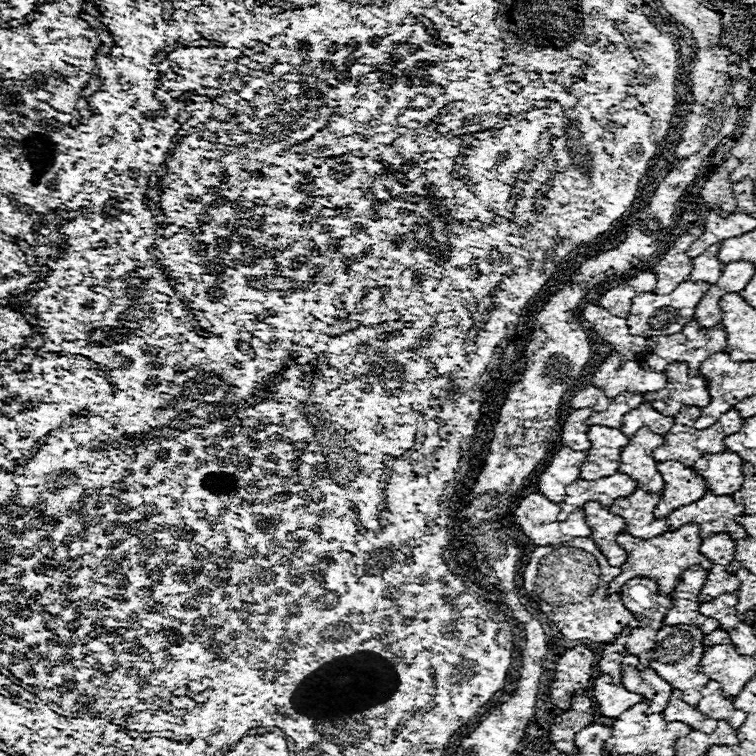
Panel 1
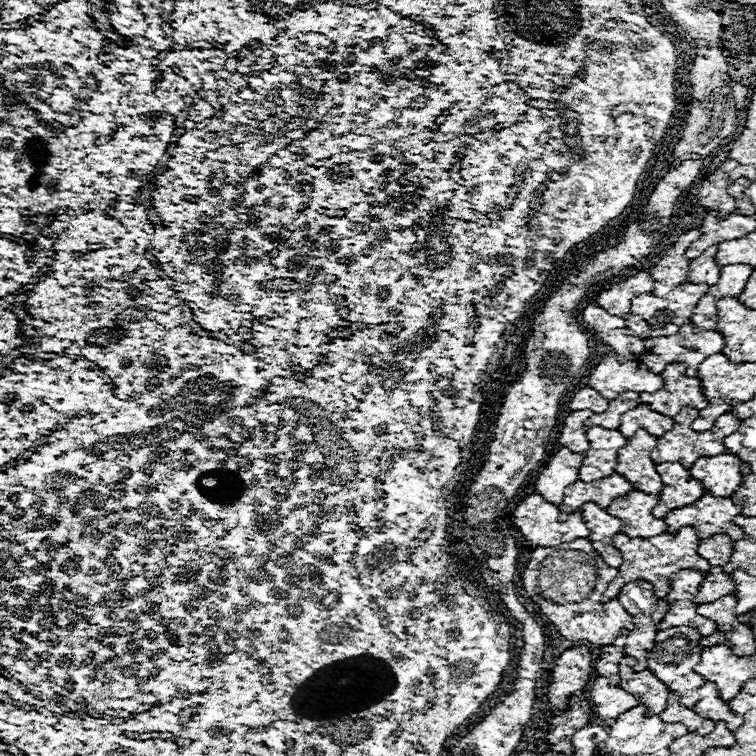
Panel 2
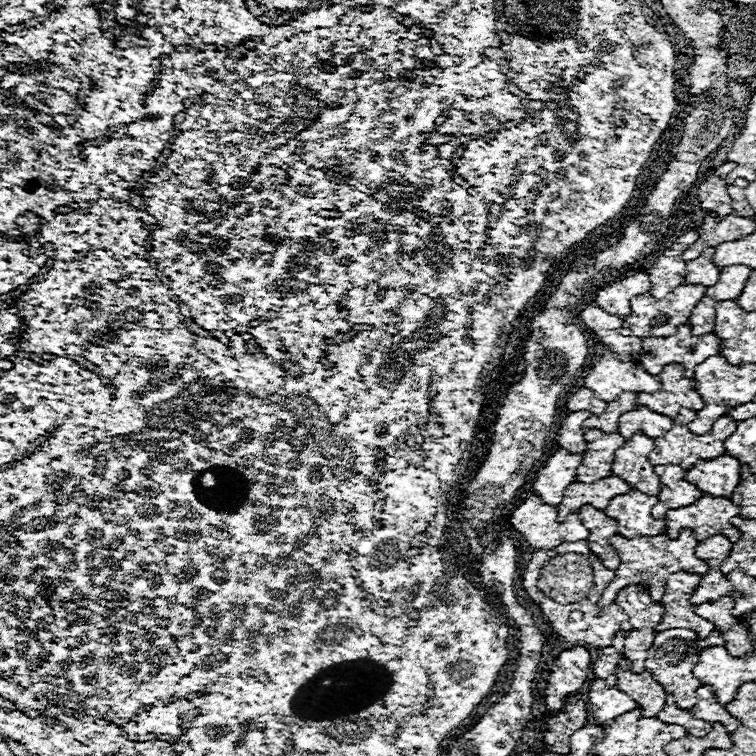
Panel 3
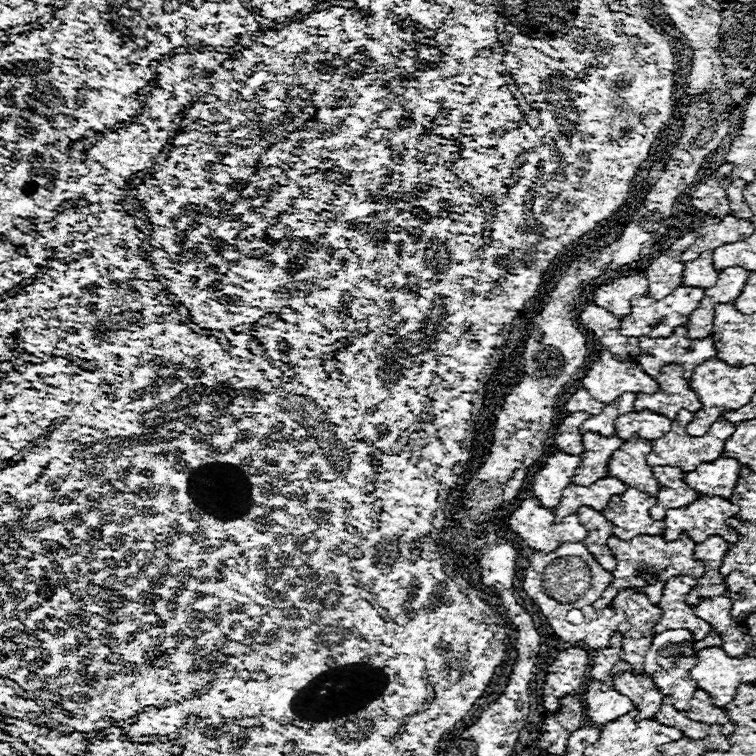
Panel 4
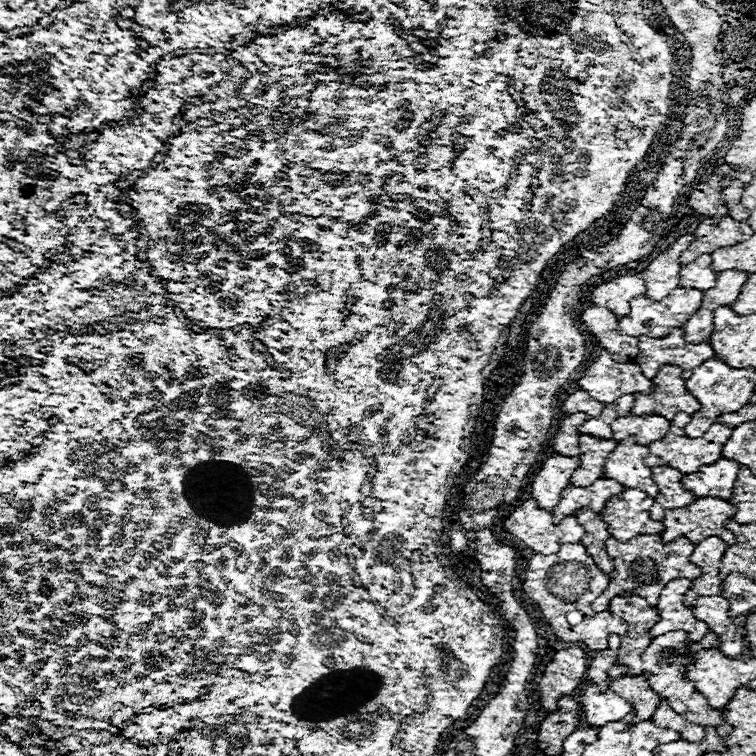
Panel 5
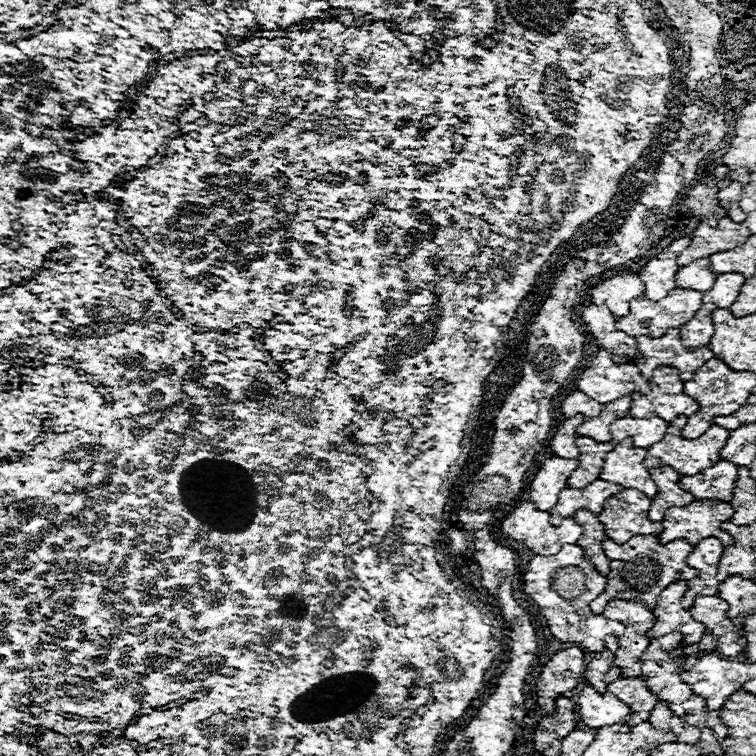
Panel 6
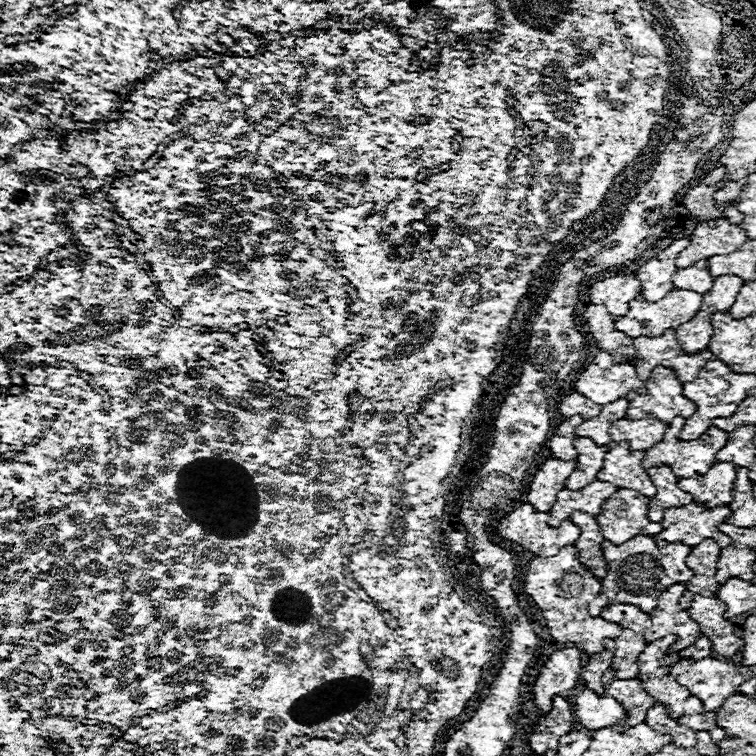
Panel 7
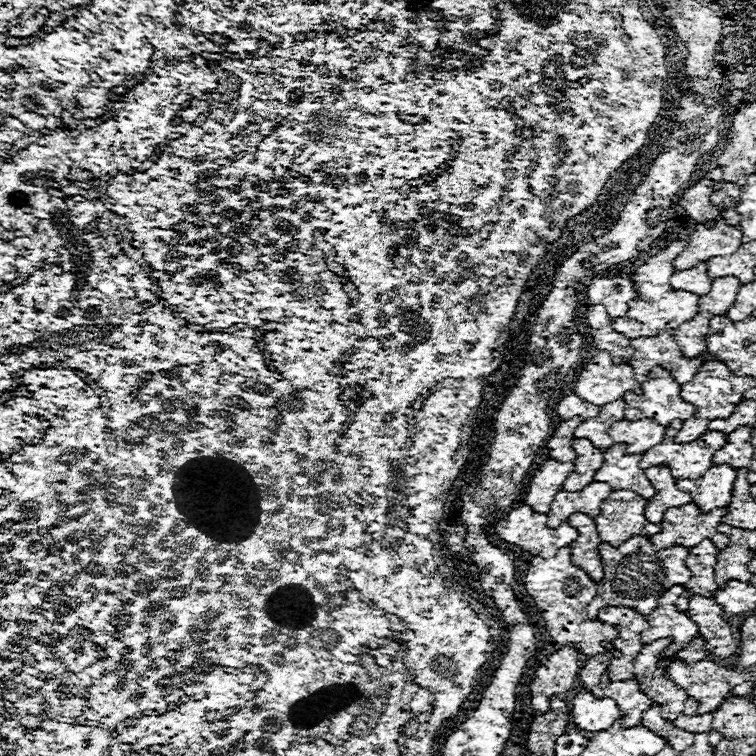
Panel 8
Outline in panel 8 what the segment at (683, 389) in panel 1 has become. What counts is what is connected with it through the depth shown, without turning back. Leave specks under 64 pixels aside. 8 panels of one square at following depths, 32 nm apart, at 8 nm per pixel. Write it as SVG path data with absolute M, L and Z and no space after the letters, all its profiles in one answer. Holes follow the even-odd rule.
M656 366L642 382L642 394L624 394L626 416L624 420L652 418L662 426L672 420L686 420L694 414L694 406L680 400L680 384L668 374L668 370Z

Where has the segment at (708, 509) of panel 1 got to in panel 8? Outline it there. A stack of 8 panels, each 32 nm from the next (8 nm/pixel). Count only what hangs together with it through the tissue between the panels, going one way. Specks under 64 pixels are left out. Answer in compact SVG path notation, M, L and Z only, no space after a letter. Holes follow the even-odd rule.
M694 504L680 506L676 510L666 510L664 520L660 522L662 532L656 538L648 538L654 550L666 550L668 546L684 546L692 548L698 546L704 538L716 542L716 548L728 546L728 538L716 530L720 518L728 510L710 510L702 514Z

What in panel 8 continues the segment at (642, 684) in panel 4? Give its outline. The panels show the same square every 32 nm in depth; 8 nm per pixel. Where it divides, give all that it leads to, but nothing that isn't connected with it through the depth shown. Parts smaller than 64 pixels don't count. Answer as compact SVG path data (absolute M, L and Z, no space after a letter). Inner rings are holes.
M636 680L612 682L604 688L604 696L612 698L620 708L620 726L636 726L642 714L654 704L646 694L640 692Z

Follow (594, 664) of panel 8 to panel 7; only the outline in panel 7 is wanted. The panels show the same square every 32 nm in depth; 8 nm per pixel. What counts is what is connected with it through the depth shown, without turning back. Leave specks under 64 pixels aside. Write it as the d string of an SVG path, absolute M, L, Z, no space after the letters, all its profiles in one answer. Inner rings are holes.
M604 650L604 652L600 652L600 654L590 656L588 664L586 664L584 670L580 672L582 680L586 682L586 686L588 686L590 690L594 690L596 694L604 694L604 688L602 688L600 678L602 678L602 674L610 668L610 664L612 664L612 652Z

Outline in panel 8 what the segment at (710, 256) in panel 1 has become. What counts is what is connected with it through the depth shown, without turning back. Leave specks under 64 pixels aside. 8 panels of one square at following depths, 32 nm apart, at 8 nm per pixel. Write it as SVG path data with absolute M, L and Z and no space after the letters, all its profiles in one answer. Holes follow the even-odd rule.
M698 262L690 270L674 272L670 278L670 286L672 286L672 290L684 290L684 292L692 292L698 296L708 294L712 280L706 274L706 262Z

